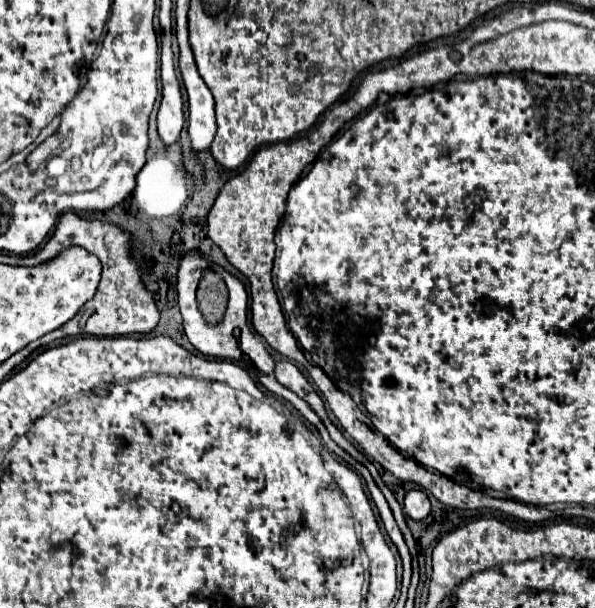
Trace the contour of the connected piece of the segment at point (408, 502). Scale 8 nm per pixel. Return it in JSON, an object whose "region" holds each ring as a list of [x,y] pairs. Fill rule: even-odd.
{"region":[[[408,491],[404,499],[404,509],[406,515],[414,521],[424,521],[430,515],[430,501],[424,491]]]}

